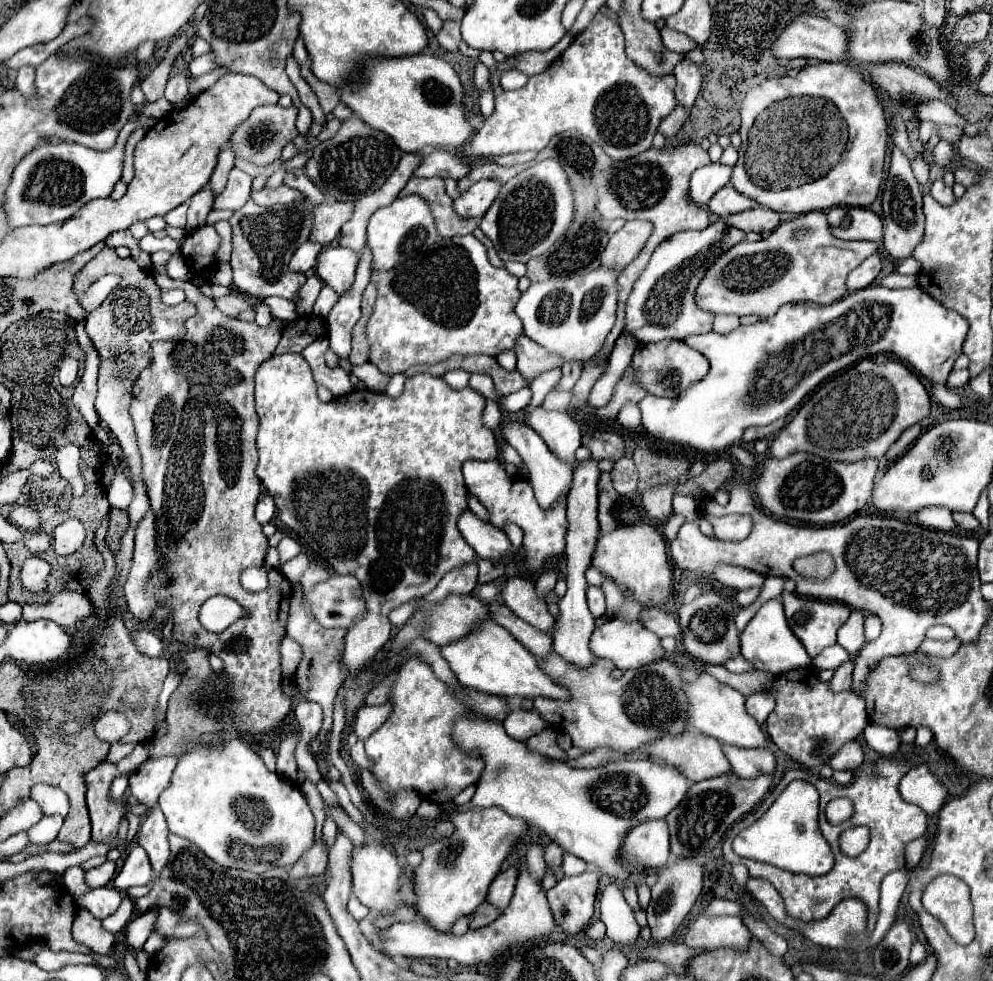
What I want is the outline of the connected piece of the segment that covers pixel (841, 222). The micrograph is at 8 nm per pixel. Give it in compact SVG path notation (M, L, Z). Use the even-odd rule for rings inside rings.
M832 208L828 224L840 240L878 240L882 234L882 220L866 208Z

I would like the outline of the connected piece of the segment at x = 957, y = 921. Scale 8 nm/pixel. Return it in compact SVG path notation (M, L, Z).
M945 875L934 879L922 892L922 904L932 916L942 920L956 942L968 944L974 938L970 890L959 878Z

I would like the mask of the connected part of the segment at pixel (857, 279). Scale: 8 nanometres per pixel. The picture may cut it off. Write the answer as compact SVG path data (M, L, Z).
M878 254L866 258L858 268L854 268L854 270L848 274L846 290L848 290L848 292L854 292L854 290L862 290L862 288L870 286L870 284L874 282L874 278L878 276L880 268L882 268L882 262L880 262L880 256L878 256Z

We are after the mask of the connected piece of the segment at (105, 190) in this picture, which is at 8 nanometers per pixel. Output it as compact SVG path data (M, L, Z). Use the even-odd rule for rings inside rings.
M140 120L128 122L120 132L116 146L112 150L106 152L94 152L90 148L84 148L80 144L74 142L62 142L62 144L42 144L38 148L34 148L26 158L22 158L22 162L16 166L14 174L12 174L12 182L6 188L6 200L4 200L4 212L8 218L8 226L10 228L18 228L18 226L30 226L30 224L54 224L54 222L62 222L66 218L70 218L80 206L84 206L88 200L94 198L108 198L114 184L120 180L122 174L122 158L124 158L124 142L128 138L128 134L136 128L146 128L140 125Z

